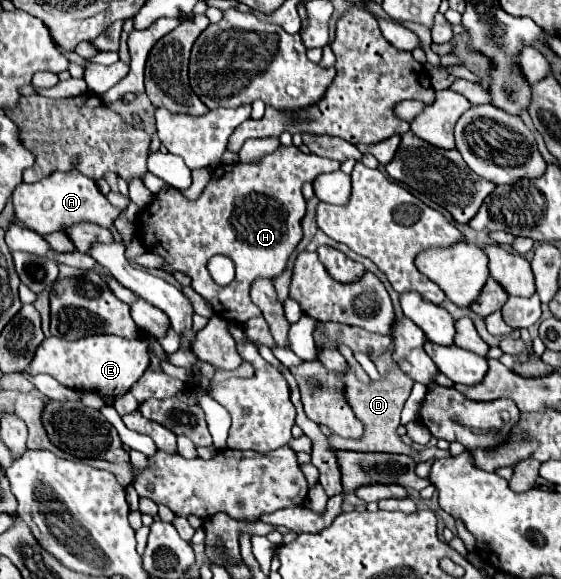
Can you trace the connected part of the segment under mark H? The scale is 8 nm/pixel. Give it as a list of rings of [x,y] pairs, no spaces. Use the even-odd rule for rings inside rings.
[[[279,146],[257,166],[221,164],[213,170],[211,182],[195,202],[183,198],[175,188],[155,194],[155,200],[137,220],[137,236],[149,252],[165,258],[163,270],[181,270],[191,276],[193,290],[209,300],[219,318],[245,324],[249,318],[261,316],[255,314],[255,304],[249,298],[251,284],[259,278],[279,278],[301,240],[303,184],[313,182],[323,172],[335,172],[339,166],[337,160],[305,154],[295,146]],[[215,254],[225,254],[235,262],[237,274],[227,286],[215,284],[207,272],[207,260]]]

